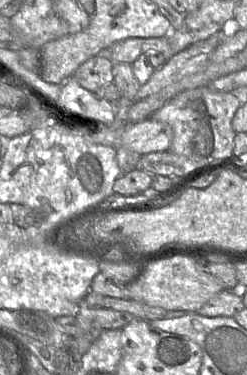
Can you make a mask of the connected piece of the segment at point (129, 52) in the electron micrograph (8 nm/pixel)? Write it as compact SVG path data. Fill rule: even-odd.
M166 36L156 38L128 38L114 43L102 50L98 56L106 56L113 63L124 62L132 64L141 54L150 50L162 53L166 60L173 56Z

